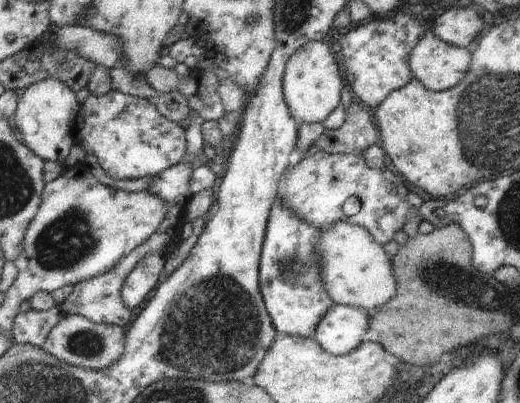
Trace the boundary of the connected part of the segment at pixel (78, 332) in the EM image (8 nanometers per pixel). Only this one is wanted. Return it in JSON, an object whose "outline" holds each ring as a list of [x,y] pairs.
{"outline":[[[78,314],[64,315],[62,321],[50,332],[43,348],[68,365],[74,365],[80,369],[104,371],[124,357],[126,335],[128,335],[128,329],[124,327],[97,324]]]}

